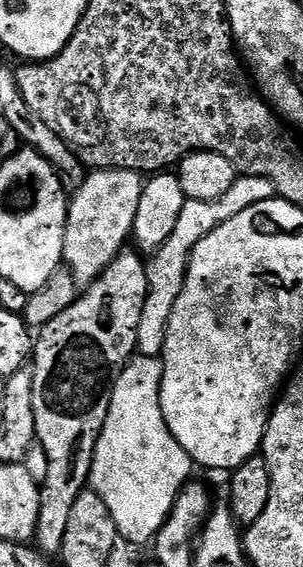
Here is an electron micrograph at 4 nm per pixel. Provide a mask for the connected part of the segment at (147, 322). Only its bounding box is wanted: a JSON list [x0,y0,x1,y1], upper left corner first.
[137,200,226,355]

